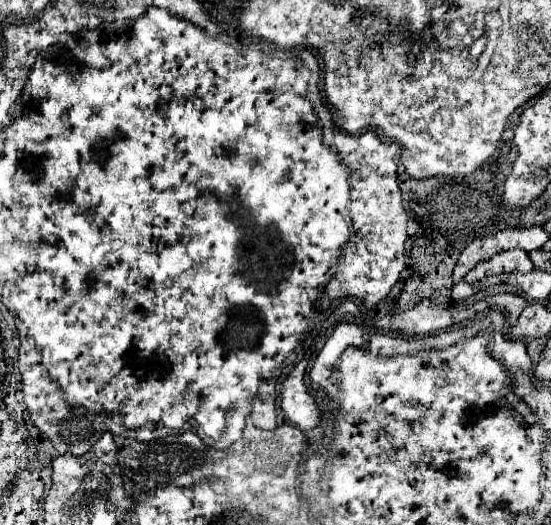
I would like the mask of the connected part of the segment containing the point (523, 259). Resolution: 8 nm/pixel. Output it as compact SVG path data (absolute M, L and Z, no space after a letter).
M510 249L510 251L502 251L498 255L494 255L488 261L478 263L472 271L466 273L466 281L474 283L486 275L496 275L496 273L508 273L508 271L520 271L520 273L528 273L532 271L534 265L530 263L530 257L526 251L520 249Z

